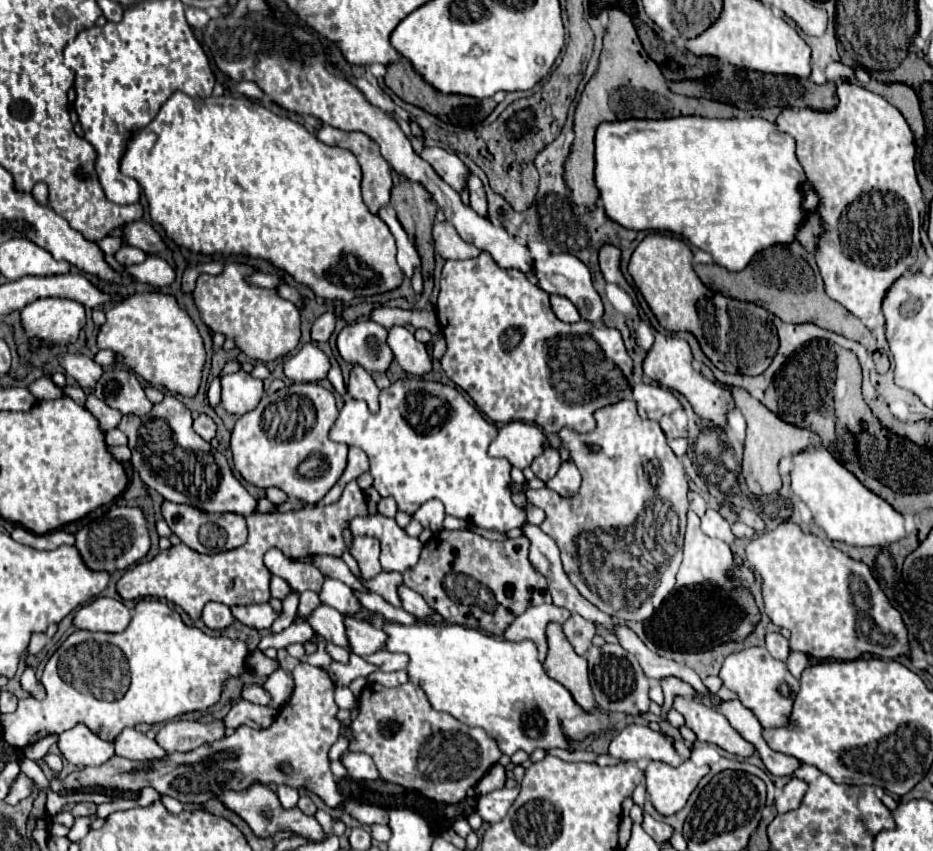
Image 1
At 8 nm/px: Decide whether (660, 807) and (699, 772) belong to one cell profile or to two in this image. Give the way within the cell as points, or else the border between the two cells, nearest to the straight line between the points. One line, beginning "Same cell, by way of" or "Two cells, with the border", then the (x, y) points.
Same cell, by way of (678, 784)

